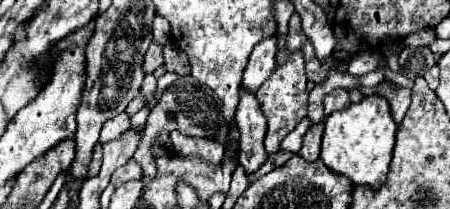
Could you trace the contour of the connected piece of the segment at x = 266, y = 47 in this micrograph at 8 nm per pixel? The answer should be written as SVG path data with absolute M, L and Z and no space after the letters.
M276 35L262 39L252 49L252 55L248 59L248 65L244 69L244 79L242 79L242 85L248 91L256 91L260 87L260 83L264 83L264 79L268 79L268 75L274 71L276 51L278 51L278 37Z

